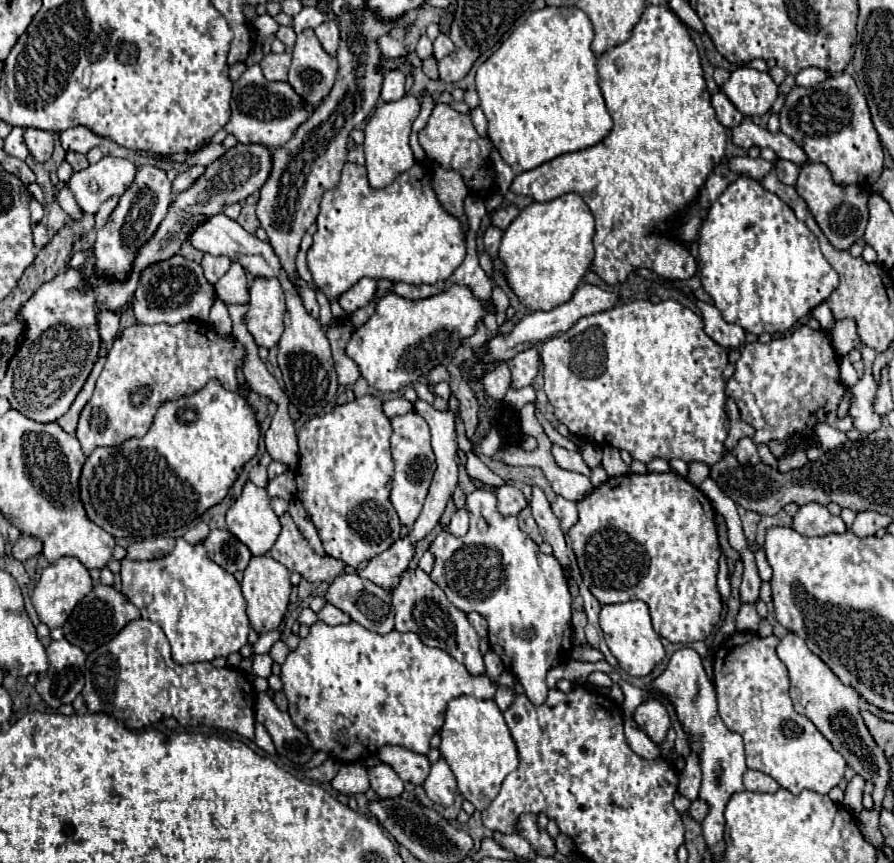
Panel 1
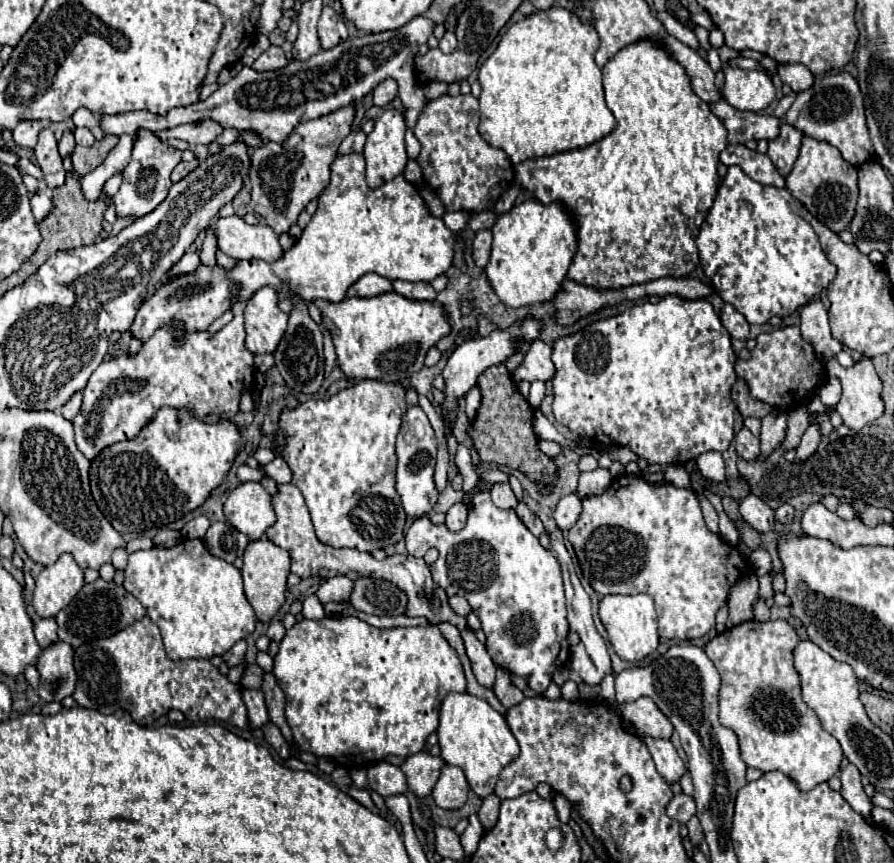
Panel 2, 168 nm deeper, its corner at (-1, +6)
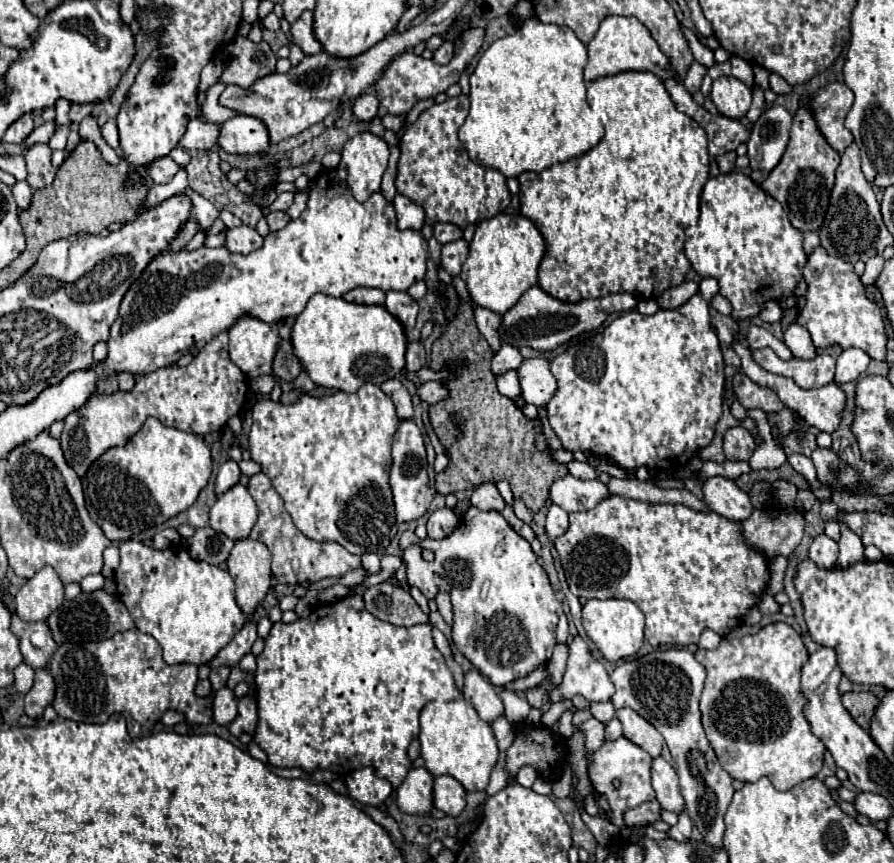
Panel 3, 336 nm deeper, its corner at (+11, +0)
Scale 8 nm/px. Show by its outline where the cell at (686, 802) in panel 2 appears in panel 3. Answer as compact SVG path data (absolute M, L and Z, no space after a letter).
M649 801L649 803L641 803L639 807L633 807L629 811L625 811L625 823L627 825L649 825L651 821L659 819L661 813L661 805L657 801Z

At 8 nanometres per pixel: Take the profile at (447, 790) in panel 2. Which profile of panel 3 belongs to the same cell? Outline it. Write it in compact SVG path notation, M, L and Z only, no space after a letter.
M443 775L435 779L433 795L435 795L435 807L445 811L451 817L457 817L467 805L465 787L451 775Z

